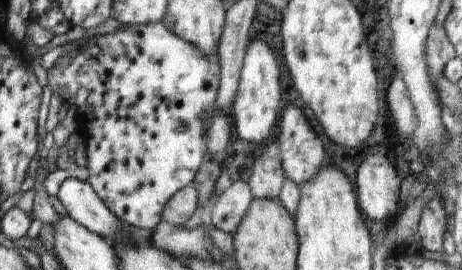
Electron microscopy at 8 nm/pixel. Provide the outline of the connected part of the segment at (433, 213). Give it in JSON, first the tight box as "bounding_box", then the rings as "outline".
{"bounding_box":[417,198,446,252],"outline":[[[438,198],[423,206],[417,233],[420,235],[422,248],[432,252],[443,250],[442,242],[446,228],[446,212]]]}

